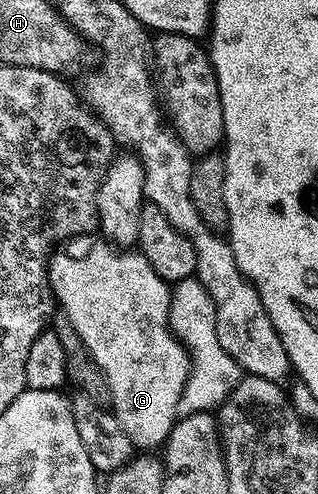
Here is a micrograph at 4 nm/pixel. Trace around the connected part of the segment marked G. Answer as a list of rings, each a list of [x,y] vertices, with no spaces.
[[[109,245],[94,246],[87,254],[73,258],[58,254],[49,259],[50,289],[60,303],[61,313],[76,328],[86,351],[106,374],[110,406],[117,429],[128,436],[139,451],[154,452],[165,443],[180,415],[178,405],[190,371],[190,358],[181,342],[170,332],[171,287],[148,264],[140,252],[119,252]]]

